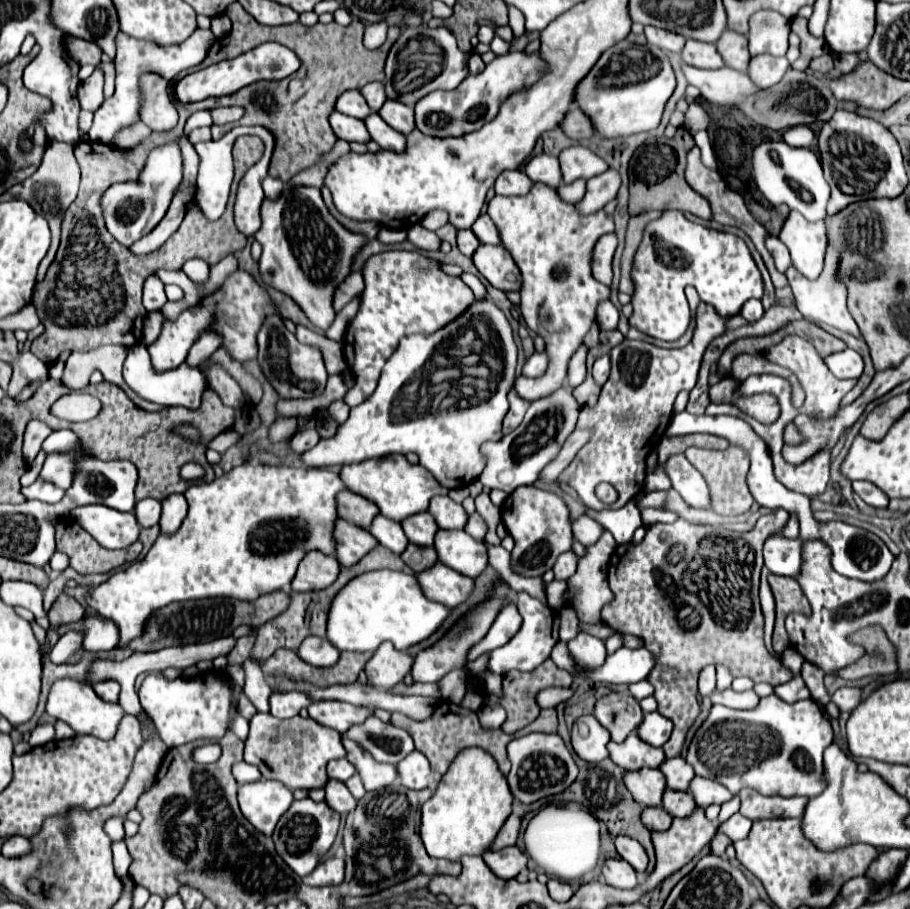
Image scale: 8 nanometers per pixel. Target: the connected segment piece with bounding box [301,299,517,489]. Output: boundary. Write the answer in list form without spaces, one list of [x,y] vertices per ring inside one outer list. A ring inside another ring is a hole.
[[[483,299],[483,301],[475,301],[473,307],[469,307],[459,319],[455,319],[453,323],[445,325],[441,331],[425,337],[425,335],[409,335],[409,337],[403,337],[399,341],[399,347],[397,351],[391,355],[391,359],[385,363],[383,367],[383,373],[381,373],[381,379],[379,379],[379,385],[375,389],[375,393],[363,401],[361,405],[353,407],[351,413],[349,413],[349,419],[339,425],[337,433],[333,437],[327,437],[327,439],[319,439],[319,443],[315,447],[311,447],[309,451],[301,453],[301,461],[307,465],[307,467],[331,467],[331,465],[347,465],[347,463],[361,463],[361,461],[367,461],[367,459],[373,459],[373,457],[385,457],[389,453],[417,453],[419,455],[419,463],[447,489],[455,489],[455,487],[467,487],[473,479],[477,479],[483,471],[483,455],[479,453],[479,447],[481,443],[485,441],[499,441],[503,435],[501,435],[501,421],[509,409],[509,403],[507,403],[507,391],[509,387],[513,385],[515,381],[515,359],[517,359],[517,345],[513,341],[513,333],[511,333],[511,325],[505,317],[505,313],[489,299]],[[457,345],[459,347],[469,347],[473,353],[477,353],[481,357],[481,363],[459,363],[459,353],[457,353]]]

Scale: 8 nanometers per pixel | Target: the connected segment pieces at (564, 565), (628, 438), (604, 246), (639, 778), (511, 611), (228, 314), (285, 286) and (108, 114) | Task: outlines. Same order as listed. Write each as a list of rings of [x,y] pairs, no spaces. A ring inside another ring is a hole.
[[[565,551],[559,555],[557,563],[553,565],[555,579],[569,579],[577,569],[577,555],[575,551]]]
[[[701,301],[699,307],[697,307],[697,315],[695,315],[693,339],[685,347],[681,347],[681,349],[661,349],[661,347],[651,347],[651,343],[645,343],[645,341],[629,341],[629,339],[625,339],[617,347],[613,347],[613,351],[609,353],[609,357],[611,357],[611,375],[609,375],[607,383],[603,385],[597,403],[593,407],[583,407],[579,411],[579,419],[577,419],[577,429],[589,429],[593,435],[577,451],[575,459],[571,461],[571,465],[557,479],[559,483],[571,485],[571,489],[577,491],[577,495],[581,497],[585,507],[589,507],[593,511],[619,509],[627,501],[631,501],[639,491],[643,491],[645,475],[647,475],[645,473],[645,459],[659,445],[659,439],[661,439],[661,435],[667,429],[667,423],[669,423],[671,411],[673,411],[675,395],[681,389],[691,391],[695,387],[699,365],[701,365],[701,357],[703,357],[709,341],[713,337],[725,333],[727,323],[729,323],[729,317],[721,317],[711,305]],[[601,481],[607,481],[607,483],[611,483],[617,489],[619,501],[615,501],[613,505],[605,505],[605,503],[601,503],[595,497],[595,485],[599,485]]]
[[[607,233],[603,235],[595,247],[593,247],[593,257],[591,257],[591,271],[593,277],[597,281],[601,281],[603,285],[611,285],[611,259],[617,247],[617,237],[615,233]]]
[[[643,767],[639,771],[625,771],[623,781],[625,781],[627,791],[633,795],[633,799],[637,803],[641,803],[643,807],[661,805],[663,787],[667,787],[667,785],[665,785],[663,773],[659,769]]]
[[[511,601],[511,603],[507,603],[507,605],[499,611],[499,615],[497,615],[495,623],[491,625],[487,637],[485,637],[483,641],[479,641],[479,643],[471,649],[469,661],[477,659],[479,655],[483,655],[483,653],[487,653],[487,651],[493,651],[493,649],[505,645],[505,643],[517,633],[519,625],[521,625],[521,615],[519,615],[517,605]]]
[[[235,269],[217,291],[203,297],[197,305],[193,305],[193,309],[185,309],[175,321],[163,321],[159,337],[151,345],[147,345],[151,367],[157,373],[179,367],[185,361],[191,345],[205,331],[219,335],[221,349],[225,349],[235,361],[247,363],[249,359],[257,357],[257,333],[267,315],[279,315],[267,289],[259,281],[255,281],[249,271]]]
[[[289,183],[277,199],[263,199],[261,229],[255,239],[263,247],[259,259],[265,283],[293,297],[311,323],[327,331],[335,319],[333,291],[349,275],[353,255],[365,245],[365,237],[341,227],[327,211],[317,187],[291,187]]]
[[[197,29],[181,45],[159,47],[155,43],[139,41],[139,39],[133,39],[133,37],[125,35],[123,31],[119,31],[117,37],[115,37],[115,47],[117,47],[117,57],[115,57],[115,67],[117,67],[115,93],[107,101],[103,101],[103,105],[95,111],[95,121],[93,121],[93,127],[89,131],[89,139],[113,145],[115,131],[119,131],[123,125],[131,125],[133,121],[139,119],[139,115],[137,115],[137,109],[139,109],[137,95],[139,95],[139,75],[143,71],[155,71],[155,73],[159,73],[165,79],[173,79],[173,75],[177,75],[179,71],[189,69],[193,65],[199,65],[205,59],[207,49],[211,47],[213,41],[215,41],[215,35],[209,29]]]

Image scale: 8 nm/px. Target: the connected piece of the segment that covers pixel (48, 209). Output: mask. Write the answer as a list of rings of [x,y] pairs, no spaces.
[[[51,141],[45,155],[43,155],[43,161],[39,165],[39,169],[29,177],[25,179],[21,185],[19,185],[19,199],[27,201],[39,215],[43,215],[49,223],[49,229],[51,229],[51,245],[49,245],[49,251],[45,255],[45,259],[41,261],[41,267],[39,267],[39,281],[43,281],[45,277],[45,271],[49,267],[49,263],[53,261],[55,253],[57,253],[57,247],[59,247],[59,235],[61,235],[61,221],[63,221],[63,211],[73,203],[73,199],[77,197],[77,189],[79,189],[79,165],[75,163],[75,155],[73,155],[73,147],[69,145],[63,145],[61,141]]]

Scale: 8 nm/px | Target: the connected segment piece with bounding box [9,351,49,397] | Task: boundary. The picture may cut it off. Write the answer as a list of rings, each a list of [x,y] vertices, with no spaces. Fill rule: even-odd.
[[[23,353],[19,361],[13,365],[13,375],[9,381],[9,397],[15,397],[27,383],[35,379],[45,379],[49,375],[49,369],[43,361],[39,361],[33,353]]]

